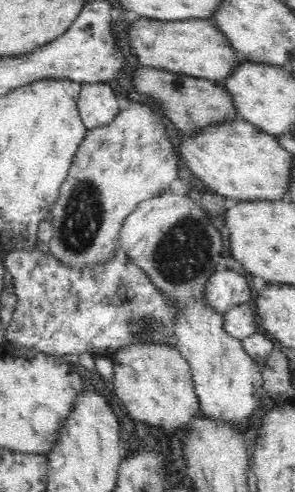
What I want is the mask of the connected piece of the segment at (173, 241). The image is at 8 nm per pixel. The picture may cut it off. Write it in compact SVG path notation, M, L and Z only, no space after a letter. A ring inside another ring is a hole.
M170 185L170 188L164 189L164 193L141 201L132 213L125 217L119 233L119 242L121 248L128 252L132 263L140 266L148 274L148 278L156 286L156 290L162 293L164 300L176 308L172 329L174 347L188 360L200 410L213 419L234 421L234 424L248 427L248 420L260 405L260 398L264 395L261 374L263 365L256 363L254 358L248 355L242 340L232 337L225 331L225 313L217 311L207 303L205 297L207 284L216 273L216 265L222 259L224 249L224 237L212 225L210 215L206 215L198 199L183 194L183 189L180 189L179 185Z

